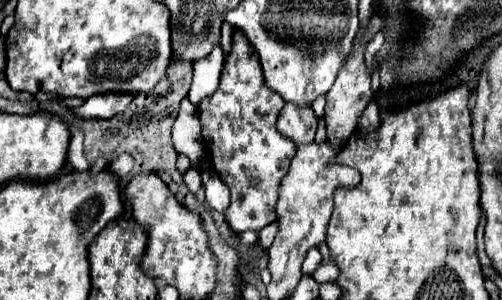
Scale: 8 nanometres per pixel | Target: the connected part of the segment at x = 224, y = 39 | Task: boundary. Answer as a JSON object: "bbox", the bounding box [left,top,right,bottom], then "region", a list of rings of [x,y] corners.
{"bbox":[219,22,237,56],"region":[[[224,22],[224,24],[222,25],[219,43],[225,56],[231,51],[231,38],[233,30],[235,29],[237,29],[236,26],[232,26],[227,22]]]}

